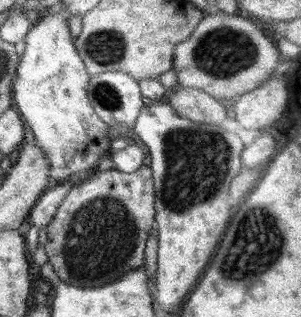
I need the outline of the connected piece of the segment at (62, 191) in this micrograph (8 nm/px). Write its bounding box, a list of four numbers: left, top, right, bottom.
[28,182,72,229]

